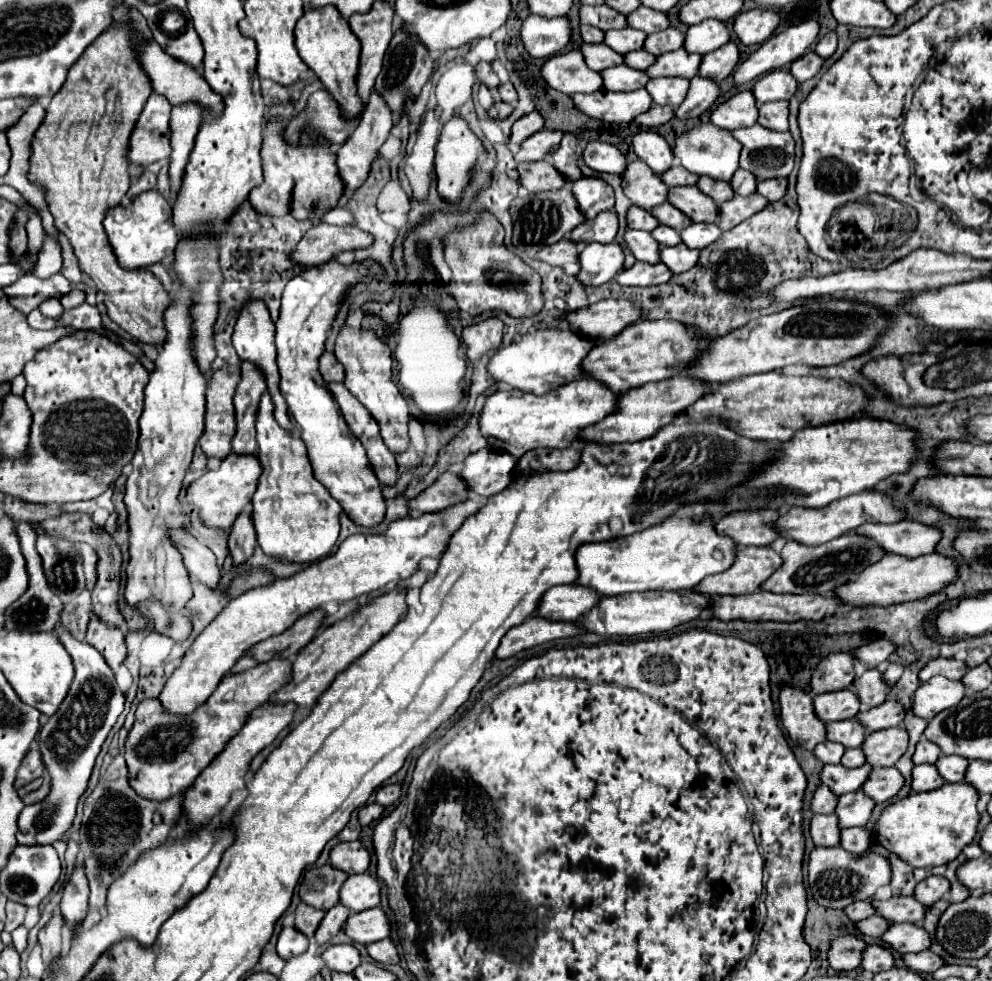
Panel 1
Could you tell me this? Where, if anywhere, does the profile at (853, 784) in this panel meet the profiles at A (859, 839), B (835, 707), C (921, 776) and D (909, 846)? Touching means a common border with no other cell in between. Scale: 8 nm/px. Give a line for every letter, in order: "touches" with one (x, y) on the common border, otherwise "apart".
A: apart
B: apart
C: apart
D: apart

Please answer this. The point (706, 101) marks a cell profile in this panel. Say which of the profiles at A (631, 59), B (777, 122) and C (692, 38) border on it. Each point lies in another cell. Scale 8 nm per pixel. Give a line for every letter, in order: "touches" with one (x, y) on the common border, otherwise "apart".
A: apart
B: apart
C: apart

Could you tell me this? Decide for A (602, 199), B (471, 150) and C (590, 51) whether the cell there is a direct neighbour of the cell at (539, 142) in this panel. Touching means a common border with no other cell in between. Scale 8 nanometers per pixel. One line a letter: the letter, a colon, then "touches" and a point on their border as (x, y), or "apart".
A: apart
B: apart
C: apart

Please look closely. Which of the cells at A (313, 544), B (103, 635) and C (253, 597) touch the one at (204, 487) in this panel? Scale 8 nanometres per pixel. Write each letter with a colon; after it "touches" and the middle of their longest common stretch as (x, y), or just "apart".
A: touches (257, 478)
B: apart
C: apart

